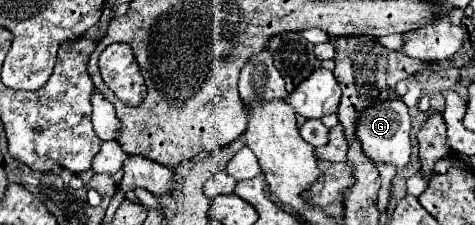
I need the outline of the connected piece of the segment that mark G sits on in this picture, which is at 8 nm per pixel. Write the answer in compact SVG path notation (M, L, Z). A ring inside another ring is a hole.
M387 98L381 102L375 102L373 106L365 108L357 116L355 124L355 136L361 142L361 148L367 158L373 160L385 160L391 162L397 170L405 168L411 156L411 120L407 114L407 106L399 98Z

